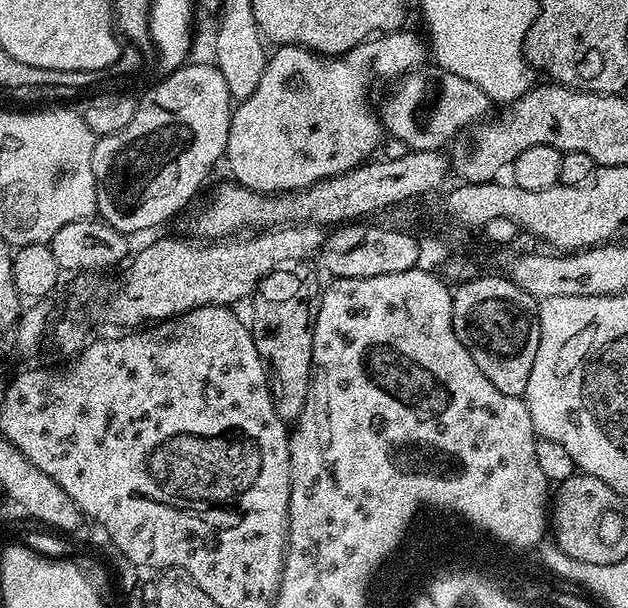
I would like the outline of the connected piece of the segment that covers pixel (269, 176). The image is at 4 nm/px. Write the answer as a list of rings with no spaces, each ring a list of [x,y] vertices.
[[[398,30],[396,32],[386,32],[378,35],[376,38],[365,40],[359,46],[355,46],[351,51],[345,53],[343,58],[323,56],[315,52],[310,52],[308,48],[297,48],[294,44],[280,45],[276,49],[277,53],[274,56],[272,53],[268,57],[265,73],[263,74],[263,78],[259,78],[259,87],[255,90],[255,94],[251,94],[251,98],[240,101],[234,107],[224,155],[227,164],[229,160],[230,170],[233,171],[232,179],[236,183],[242,184],[245,188],[251,188],[256,192],[280,194],[282,192],[300,192],[310,188],[313,184],[319,183],[320,180],[329,180],[333,176],[340,174],[340,172],[352,172],[353,169],[362,167],[370,159],[368,156],[380,146],[381,136],[383,137],[383,125],[378,113],[375,111],[375,108],[369,105],[369,83],[373,79],[390,80],[390,82],[393,82],[404,76],[406,72],[420,69],[424,65],[421,63],[425,60],[425,52],[427,56],[426,41],[424,39],[421,41],[415,33],[409,31]]]

